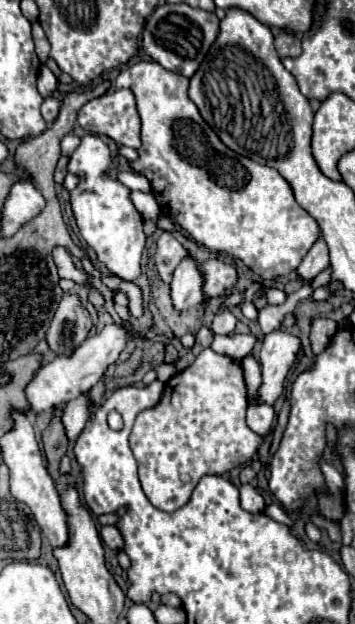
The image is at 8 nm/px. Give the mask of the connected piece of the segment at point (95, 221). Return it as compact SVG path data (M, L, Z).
M84 135L78 149L72 153L68 171L80 177L78 187L70 193L70 203L78 231L86 245L96 253L98 261L116 277L134 281L140 275L140 259L146 247L146 235L142 231L142 215L130 201L130 189L118 179L110 179L112 155L108 145L98 135Z

